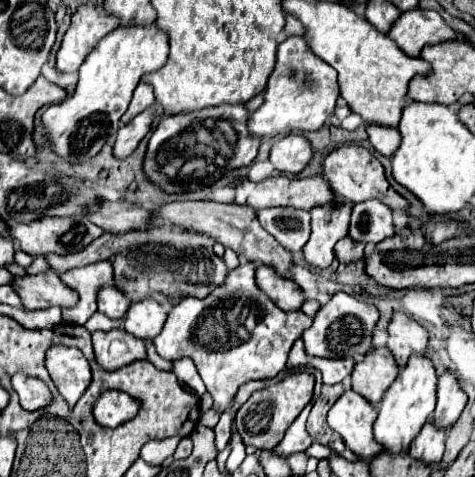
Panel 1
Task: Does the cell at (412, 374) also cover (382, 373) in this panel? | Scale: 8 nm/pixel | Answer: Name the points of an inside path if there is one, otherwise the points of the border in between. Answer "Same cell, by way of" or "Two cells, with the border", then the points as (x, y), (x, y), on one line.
Two cells, with the border (377, 407), (380, 400), (384, 397), (384, 392), (388, 390), (392, 382), (398, 377), (399, 371)

